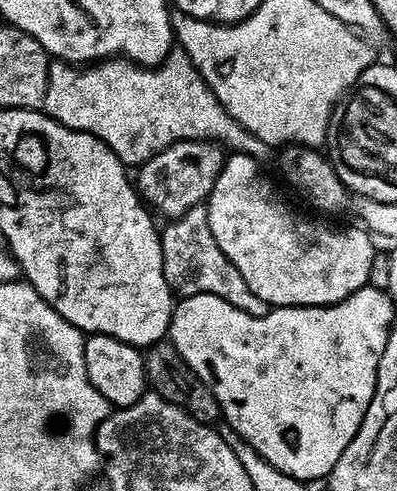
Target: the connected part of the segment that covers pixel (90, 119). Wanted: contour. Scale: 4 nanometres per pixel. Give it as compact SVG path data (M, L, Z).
M181 49L171 50L170 56L156 67L140 67L137 63L121 57L86 66L61 61L51 62L44 110L51 119L72 128L73 131L83 131L103 139L108 149L112 149L112 153L116 153L116 157L120 157L120 161L130 169L147 163L156 153L185 139L217 141L223 148L240 155L250 155L263 165L269 164L272 151L271 144L260 141L260 137L244 129L244 125L237 123L226 112L216 93L208 89L200 73L190 64L188 53Z

